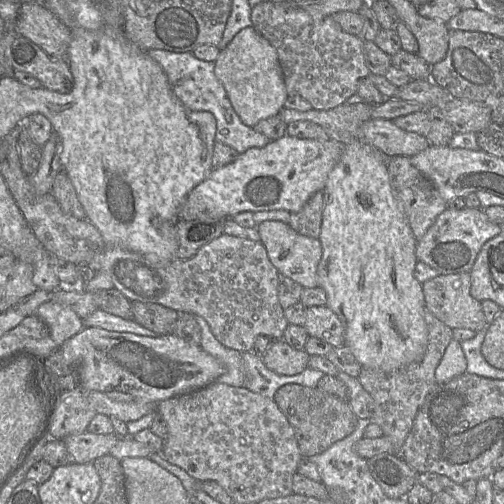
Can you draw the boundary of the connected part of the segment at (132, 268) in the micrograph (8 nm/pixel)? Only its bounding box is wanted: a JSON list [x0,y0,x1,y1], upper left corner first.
[88,233,289,353]

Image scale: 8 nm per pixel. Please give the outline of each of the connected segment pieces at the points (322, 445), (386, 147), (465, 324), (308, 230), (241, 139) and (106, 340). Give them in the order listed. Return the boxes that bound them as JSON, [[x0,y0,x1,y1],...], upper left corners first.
[[273,384,358,458],[361,119,430,157],[422,272,488,332],[288,191,324,239],[145,49,271,154],[61,327,224,401]]

